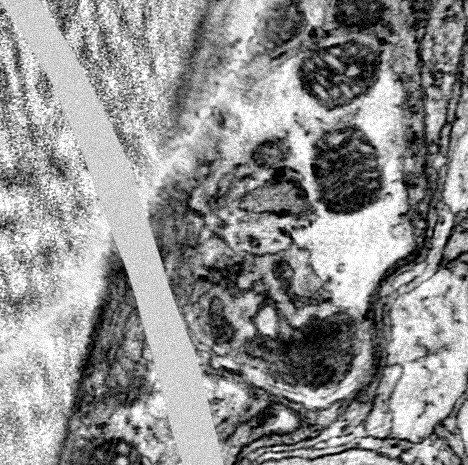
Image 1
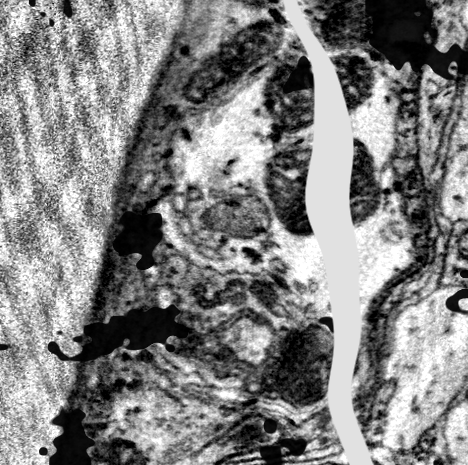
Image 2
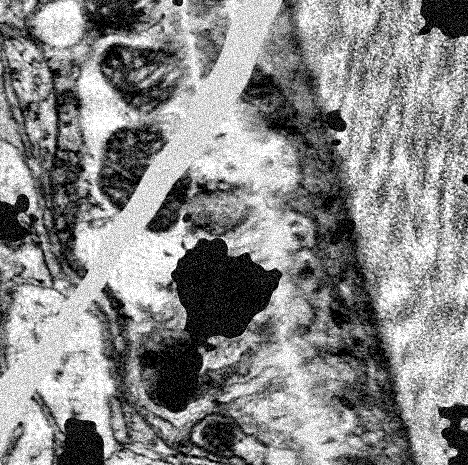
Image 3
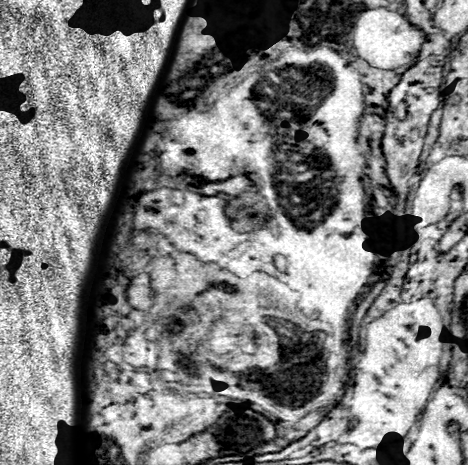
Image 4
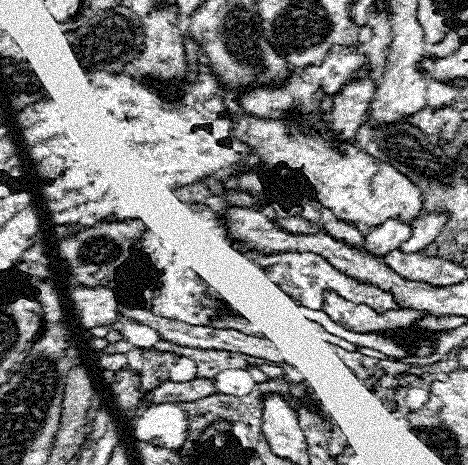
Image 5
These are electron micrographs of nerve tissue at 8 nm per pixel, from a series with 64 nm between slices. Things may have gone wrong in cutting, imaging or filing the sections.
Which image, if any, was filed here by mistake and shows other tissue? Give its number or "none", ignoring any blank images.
5

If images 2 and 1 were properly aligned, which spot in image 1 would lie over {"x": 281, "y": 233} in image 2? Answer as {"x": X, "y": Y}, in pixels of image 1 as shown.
{"x": 317, "y": 217}

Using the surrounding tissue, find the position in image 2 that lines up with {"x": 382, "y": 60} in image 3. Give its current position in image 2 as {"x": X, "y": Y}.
{"x": 88, "y": 44}

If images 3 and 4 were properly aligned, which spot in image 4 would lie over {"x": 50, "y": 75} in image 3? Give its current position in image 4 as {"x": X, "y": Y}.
{"x": 395, "y": 90}

